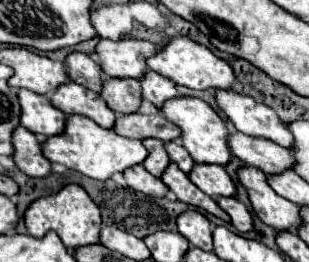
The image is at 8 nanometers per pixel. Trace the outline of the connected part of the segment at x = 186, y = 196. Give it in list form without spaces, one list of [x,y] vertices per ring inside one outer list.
[[[170,163],[168,169],[166,169],[166,173],[162,175],[162,181],[164,181],[164,185],[168,185],[168,189],[170,189],[182,203],[188,203],[188,205],[192,205],[192,207],[196,207],[196,209],[202,209],[202,211],[206,211],[206,213],[212,213],[214,217],[220,217],[222,221],[230,223],[228,213],[224,213],[212,197],[206,197],[206,193],[202,193],[202,191],[190,181],[190,177],[178,169],[178,165]]]

